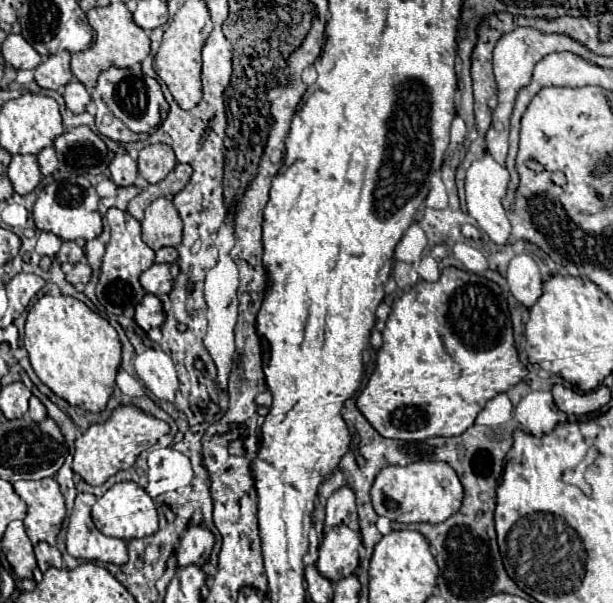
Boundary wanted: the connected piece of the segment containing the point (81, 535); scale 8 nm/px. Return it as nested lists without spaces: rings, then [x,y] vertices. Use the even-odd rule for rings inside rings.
[[[77,493],[75,507],[69,515],[67,527],[67,553],[101,563],[127,563],[127,545],[123,539],[103,535],[91,521],[91,507],[97,501],[91,493]]]

